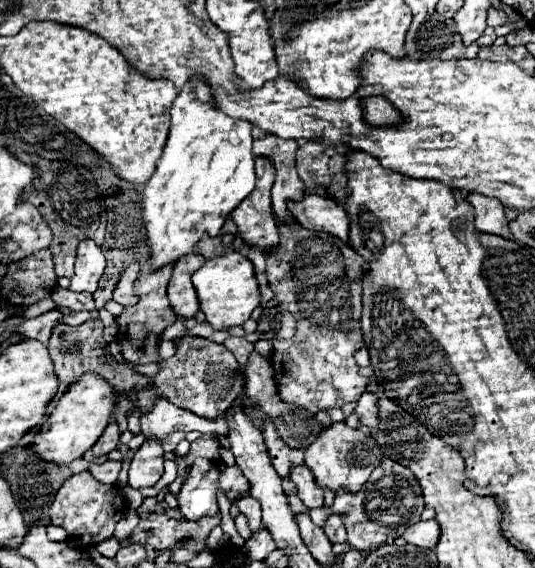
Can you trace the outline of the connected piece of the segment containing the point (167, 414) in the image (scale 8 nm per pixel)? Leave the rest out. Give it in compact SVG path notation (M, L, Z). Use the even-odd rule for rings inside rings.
M158 399L156 409L152 409L148 415L140 417L142 435L146 439L158 439L162 441L162 447L166 451L174 451L176 445L186 437L190 431L198 433L228 433L228 425L224 425L224 417L208 421L204 417L198 417L190 411L184 411L176 405L172 405L166 399Z

